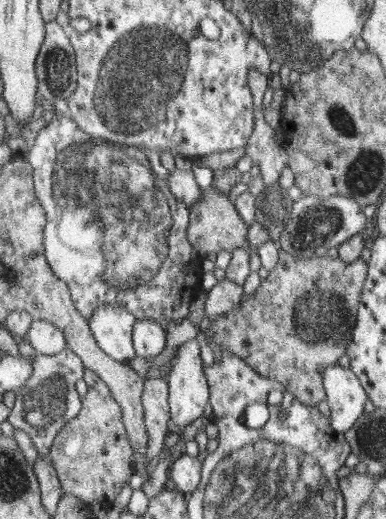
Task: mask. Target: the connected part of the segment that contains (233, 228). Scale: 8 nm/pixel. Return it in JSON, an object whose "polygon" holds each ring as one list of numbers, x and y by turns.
{"polygon":[[202,189,202,196,197,203,190,206,190,213,188,237,194,248,198,250,198,253,202,253,204,258,206,258,209,253,219,253,220,251,231,252,240,247,249,247,249,252,251,252,251,247,247,240,247,231,249,231,250,224,242,218,242,215,234,206,234,201,230,199,227,194,221,192,221,190,210,191,210,189]]}

